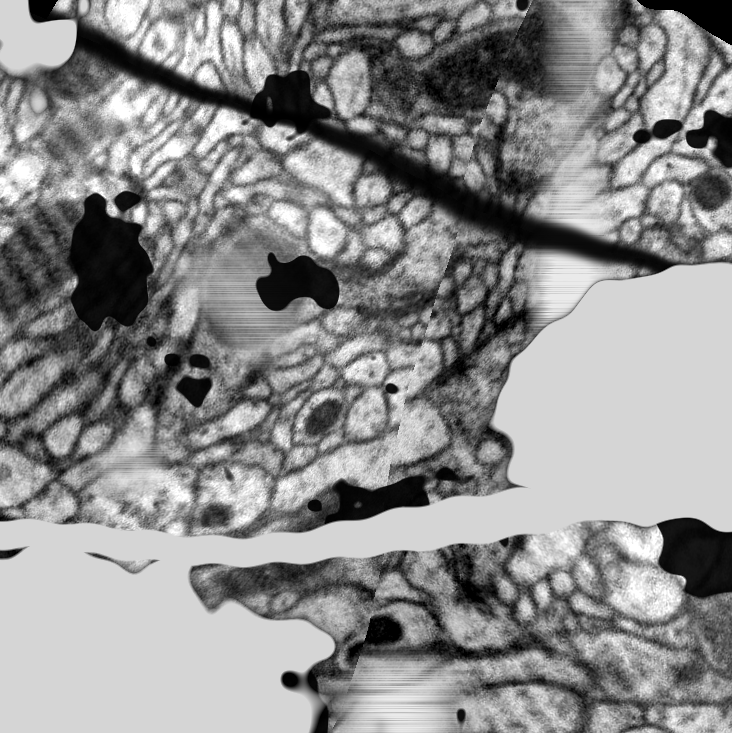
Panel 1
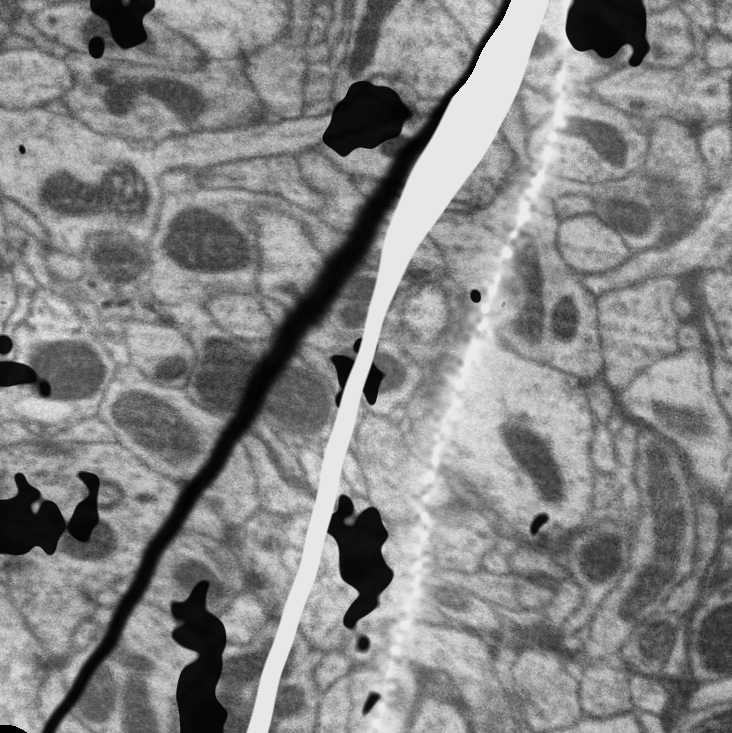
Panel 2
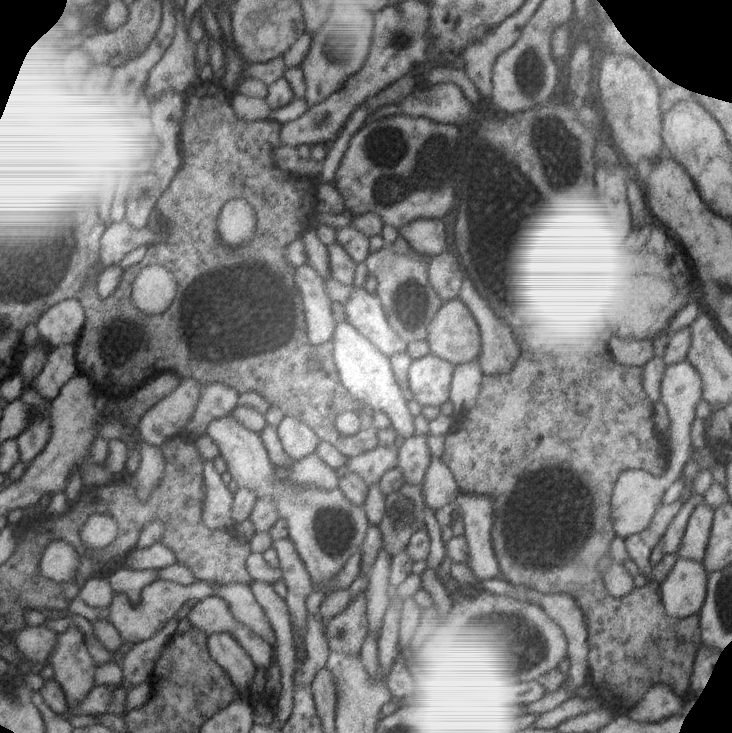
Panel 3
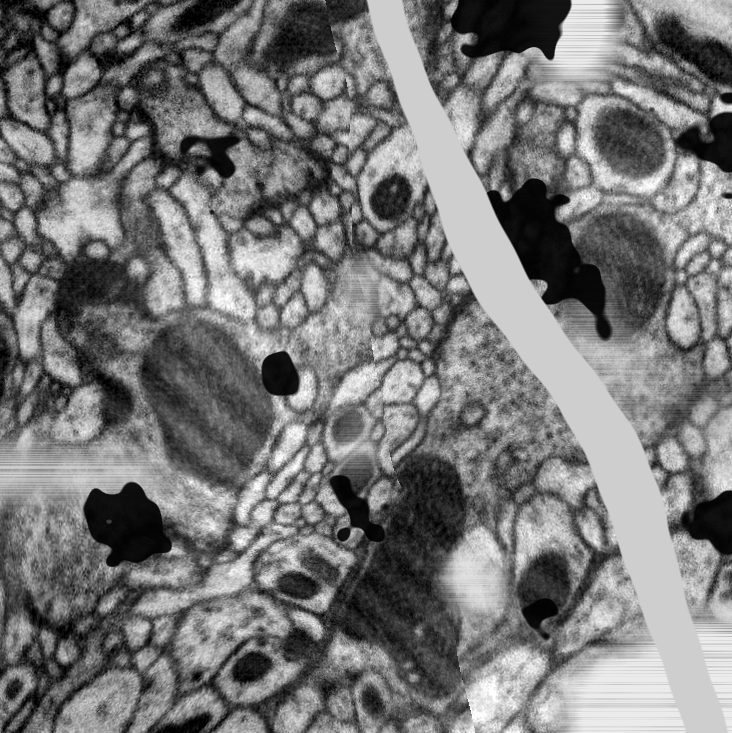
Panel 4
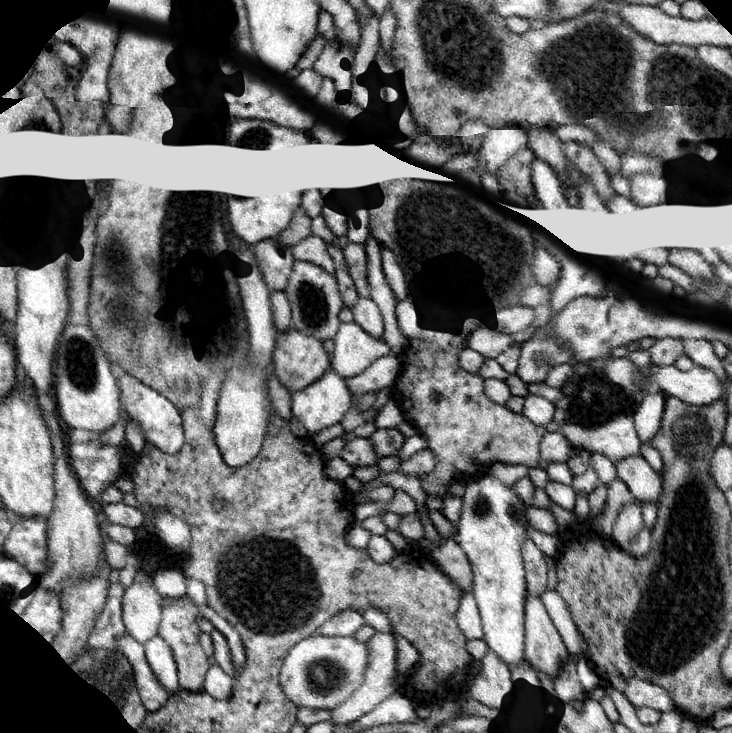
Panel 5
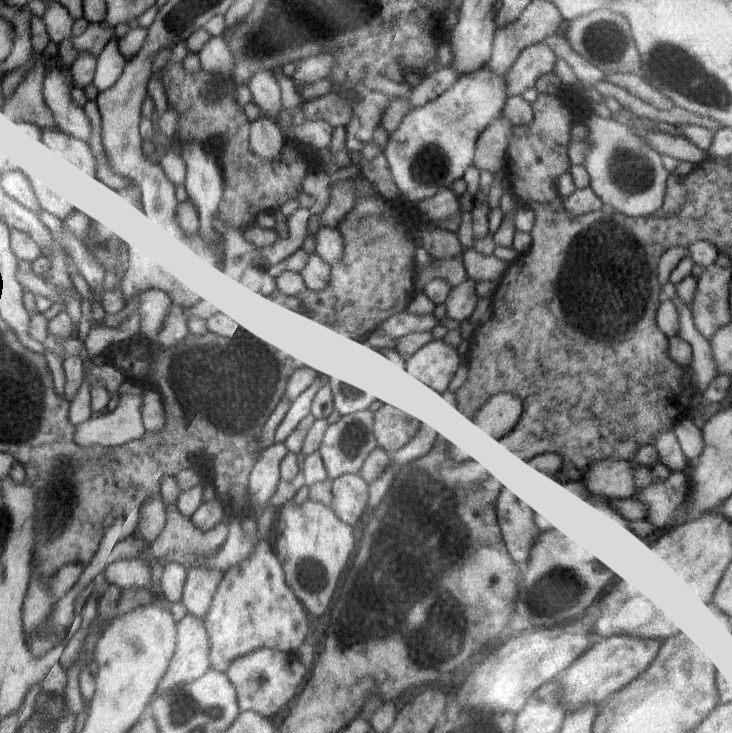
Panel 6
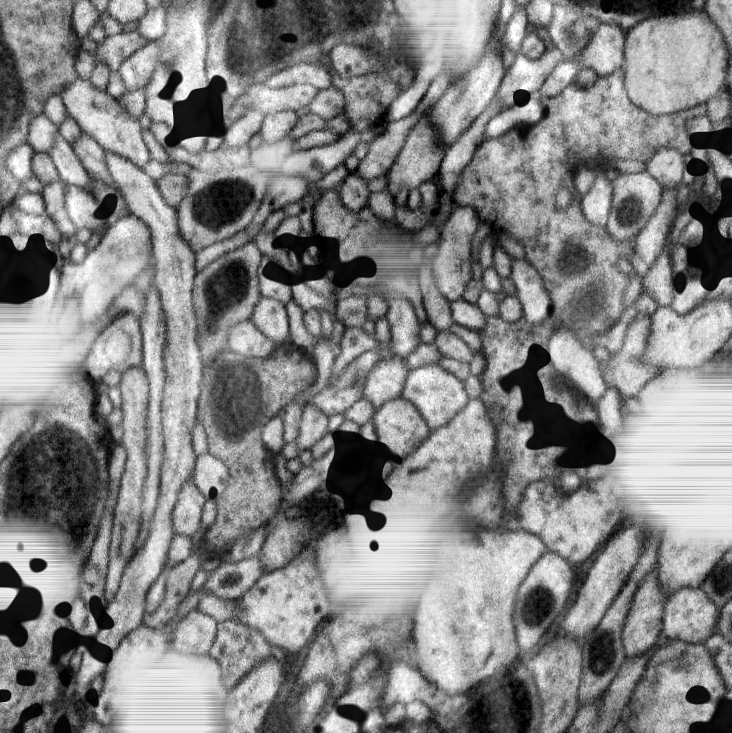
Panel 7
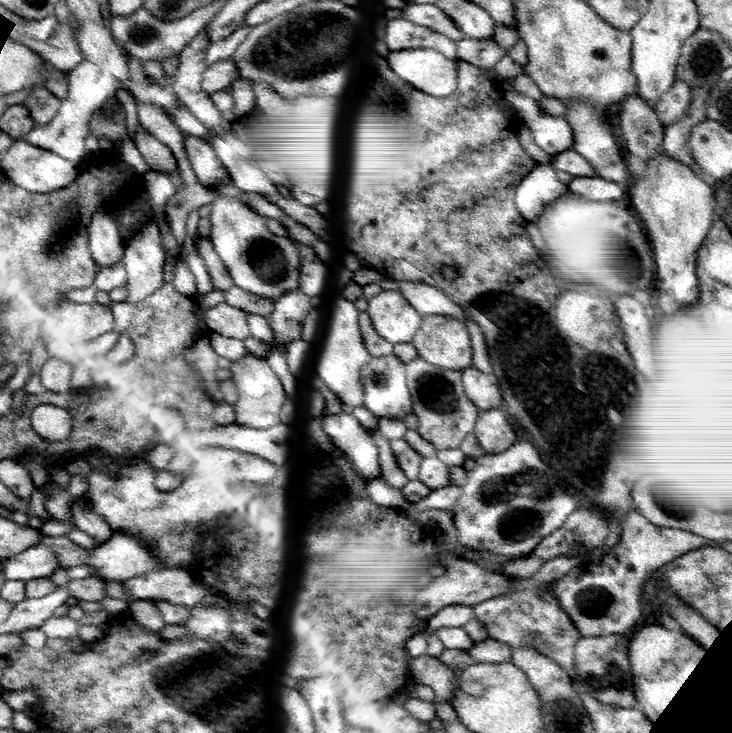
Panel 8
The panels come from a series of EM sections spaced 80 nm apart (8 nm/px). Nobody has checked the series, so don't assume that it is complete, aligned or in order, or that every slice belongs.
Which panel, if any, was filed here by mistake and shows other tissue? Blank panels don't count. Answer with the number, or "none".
2

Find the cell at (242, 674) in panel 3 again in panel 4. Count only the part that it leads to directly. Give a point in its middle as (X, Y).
(332, 82)

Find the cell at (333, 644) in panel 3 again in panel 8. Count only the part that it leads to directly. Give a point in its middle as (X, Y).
(209, 170)

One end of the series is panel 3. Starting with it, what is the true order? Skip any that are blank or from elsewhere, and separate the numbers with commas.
3, 8, 4, 6, 5, 1, 7

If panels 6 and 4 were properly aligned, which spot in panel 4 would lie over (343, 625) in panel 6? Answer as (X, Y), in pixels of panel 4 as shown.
(342, 624)

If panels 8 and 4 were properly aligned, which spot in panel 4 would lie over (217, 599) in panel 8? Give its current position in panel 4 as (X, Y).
(49, 289)

